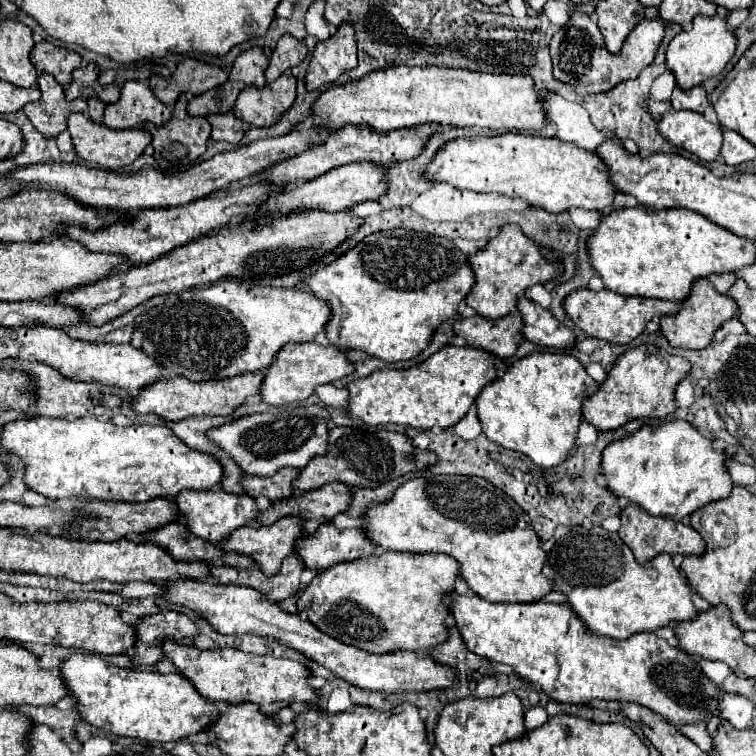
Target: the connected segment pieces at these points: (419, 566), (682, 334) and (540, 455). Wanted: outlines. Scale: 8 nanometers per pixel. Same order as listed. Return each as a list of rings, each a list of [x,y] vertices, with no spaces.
[[[382,552],[380,556],[368,556],[368,558],[360,558],[360,560],[352,560],[352,562],[342,562],[336,564],[324,572],[320,572],[310,584],[308,588],[300,594],[298,598],[298,610],[304,612],[308,616],[308,620],[318,626],[324,634],[356,646],[360,650],[372,652],[372,654],[392,654],[398,650],[432,650],[436,644],[442,644],[448,638],[448,626],[446,626],[446,616],[450,614],[450,596],[454,592],[454,582],[460,578],[460,564],[446,554],[408,554],[408,552]]]
[[[696,280],[692,288],[692,296],[682,302],[682,310],[676,316],[664,316],[660,320],[662,334],[674,348],[690,348],[690,350],[702,350],[712,342],[714,332],[730,318],[738,314],[738,304],[720,292],[714,290],[710,280]]]
[[[534,352],[510,366],[510,370],[488,384],[476,400],[478,418],[482,424],[482,432],[488,440],[508,448],[518,450],[530,456],[534,464],[540,468],[556,468],[560,466],[576,442],[576,428],[582,424],[582,402],[598,390],[598,382],[594,382],[584,366],[570,354],[556,354],[556,352]]]

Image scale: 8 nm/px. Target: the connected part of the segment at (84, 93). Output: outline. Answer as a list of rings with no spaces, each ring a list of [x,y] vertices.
[[[84,64],[72,74],[72,82],[66,88],[66,100],[74,98],[92,98],[96,96],[96,84],[98,84],[98,66],[96,64]]]

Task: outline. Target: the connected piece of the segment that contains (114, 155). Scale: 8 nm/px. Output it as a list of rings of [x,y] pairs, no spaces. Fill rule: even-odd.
[[[70,114],[68,132],[72,136],[74,150],[82,160],[96,164],[98,168],[106,168],[106,170],[114,170],[114,168],[132,164],[144,152],[144,148],[150,144],[150,138],[152,138],[144,130],[112,130],[104,124],[94,124],[92,120],[88,120],[86,114]]]

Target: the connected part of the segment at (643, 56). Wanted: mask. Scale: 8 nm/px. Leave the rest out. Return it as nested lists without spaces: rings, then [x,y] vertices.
[[[574,10],[566,26],[562,26],[550,40],[550,56],[552,56],[552,74],[556,80],[574,86],[578,94],[598,94],[608,92],[616,84],[636,78],[648,64],[652,64],[656,50],[664,38],[664,20],[662,18],[646,18],[642,20],[624,40],[620,52],[610,54],[604,48],[602,34],[596,22],[590,20],[582,10]]]

